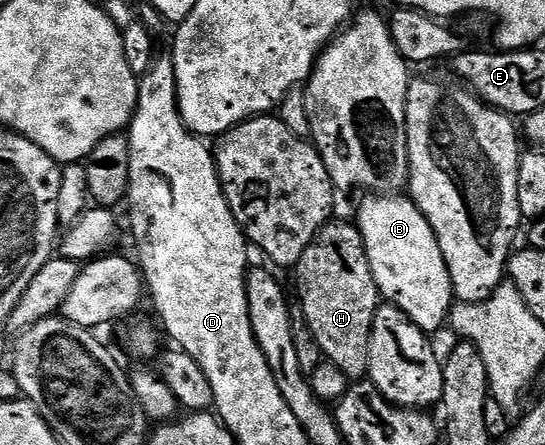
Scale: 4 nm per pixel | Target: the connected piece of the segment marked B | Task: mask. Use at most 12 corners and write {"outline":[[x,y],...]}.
{"outline":[[409,197],[357,207],[380,298],[421,331],[455,296],[439,241]]}

